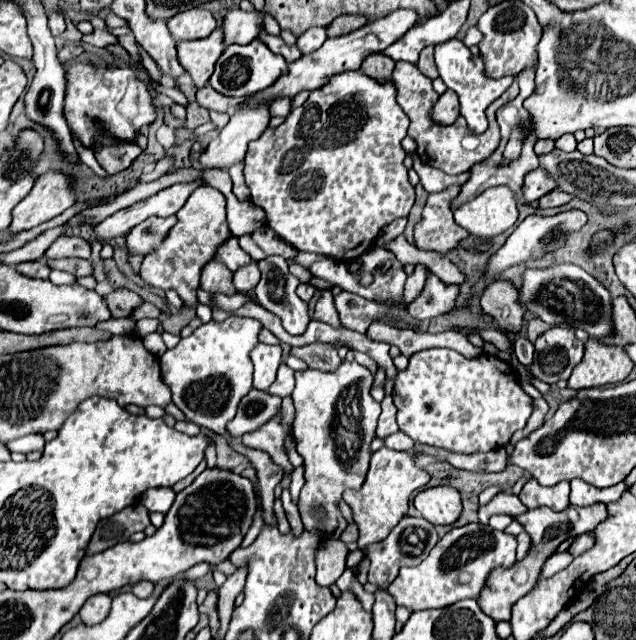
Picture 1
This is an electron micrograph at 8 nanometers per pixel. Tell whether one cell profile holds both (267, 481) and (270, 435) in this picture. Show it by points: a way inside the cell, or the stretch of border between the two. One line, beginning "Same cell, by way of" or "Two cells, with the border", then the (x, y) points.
Two cells, with the border (240, 441), (245, 448), (265, 451), (270, 455), (274, 463), (284, 468), (285, 475), (280, 484)

